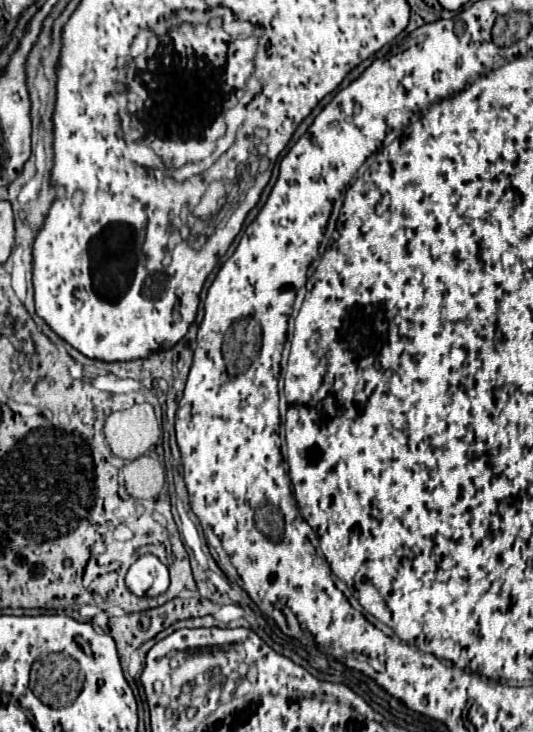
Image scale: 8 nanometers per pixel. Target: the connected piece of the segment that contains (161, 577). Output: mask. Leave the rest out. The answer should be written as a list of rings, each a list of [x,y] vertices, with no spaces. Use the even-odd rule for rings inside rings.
[[[143,555],[129,567],[125,585],[133,593],[159,591],[159,587],[169,587],[169,571],[155,555]]]

